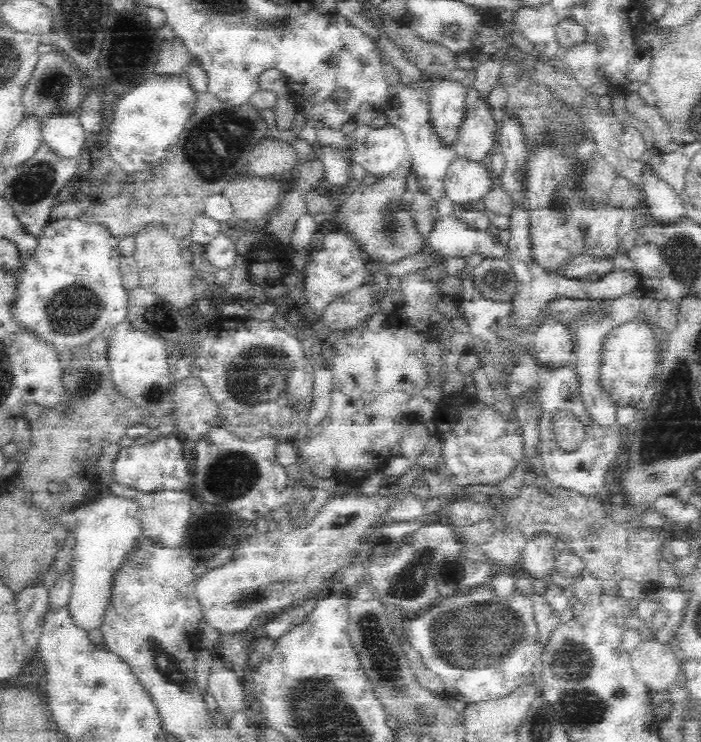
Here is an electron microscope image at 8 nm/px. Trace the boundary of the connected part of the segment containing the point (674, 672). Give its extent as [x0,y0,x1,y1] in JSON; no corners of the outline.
[629,639,682,694]

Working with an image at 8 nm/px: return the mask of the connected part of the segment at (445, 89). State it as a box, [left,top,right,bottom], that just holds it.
[430,79,470,143]

